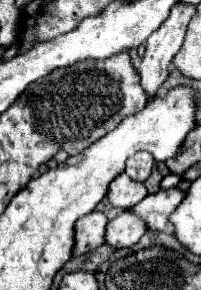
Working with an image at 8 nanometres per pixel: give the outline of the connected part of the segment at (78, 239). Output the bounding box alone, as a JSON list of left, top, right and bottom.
[73,212,107,256]

